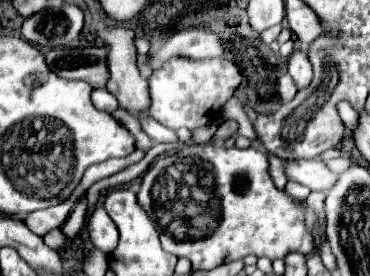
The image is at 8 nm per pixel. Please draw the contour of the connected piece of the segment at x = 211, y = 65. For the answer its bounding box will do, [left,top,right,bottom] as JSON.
[148,58,242,130]

